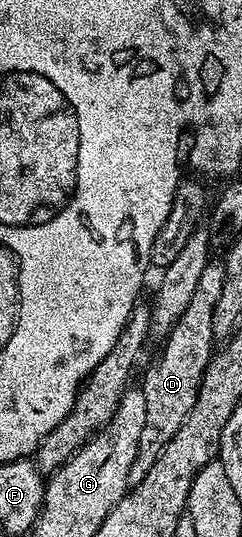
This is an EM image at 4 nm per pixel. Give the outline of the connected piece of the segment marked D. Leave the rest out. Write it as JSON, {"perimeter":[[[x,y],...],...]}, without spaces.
{"perimeter":[[[211,262],[204,266],[204,274],[200,274],[200,282],[196,285],[184,314],[180,314],[172,330],[161,341],[162,357],[147,370],[146,377],[140,381],[140,387],[144,392],[144,431],[140,434],[136,460],[128,470],[127,485],[144,482],[148,470],[152,470],[152,466],[160,458],[164,446],[168,446],[168,442],[176,438],[176,430],[184,426],[192,406],[196,406],[206,367],[215,351],[213,342],[216,342],[216,337],[212,326],[212,314],[216,312],[216,302],[220,298],[220,290],[224,288],[225,269],[225,263],[222,262]]]}

